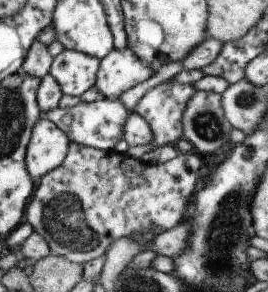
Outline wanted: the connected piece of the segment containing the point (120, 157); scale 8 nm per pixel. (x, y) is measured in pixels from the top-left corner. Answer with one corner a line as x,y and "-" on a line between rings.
71,143
69,145
69,156
62,165
53,172
48,173
45,177
42,177
40,185
38,185
37,191
34,193
33,200
29,204
25,220
30,221
34,225
34,230
40,233
48,244
50,245
52,254
58,255
59,257
66,257
69,261
73,263
78,263
78,265
84,265
92,259
97,257
102,257
106,254
106,251
113,245
116,241
122,240
124,237
132,237
134,233
146,233
146,231
152,231
152,229
162,229
162,231
173,229
188,217
189,212
191,212
190,199
193,199
194,193
196,193
196,187
198,187
198,175
200,175
200,169
202,169
202,159
195,155
194,152
187,154
180,154
166,162
152,165
152,163
144,163
144,161
134,159
130,155
125,155
117,152
104,152
100,149
94,149
92,147
86,147
86,145
78,145
78,143

